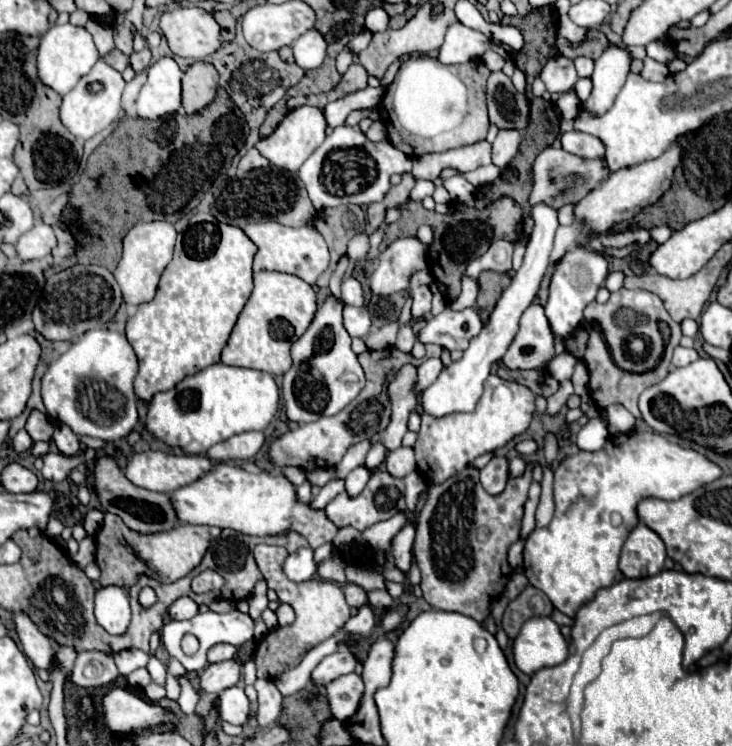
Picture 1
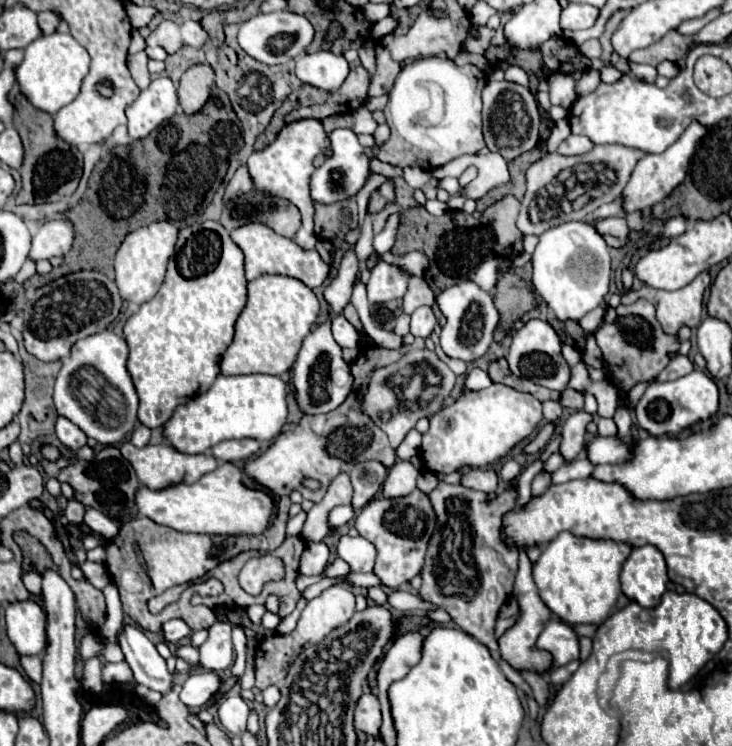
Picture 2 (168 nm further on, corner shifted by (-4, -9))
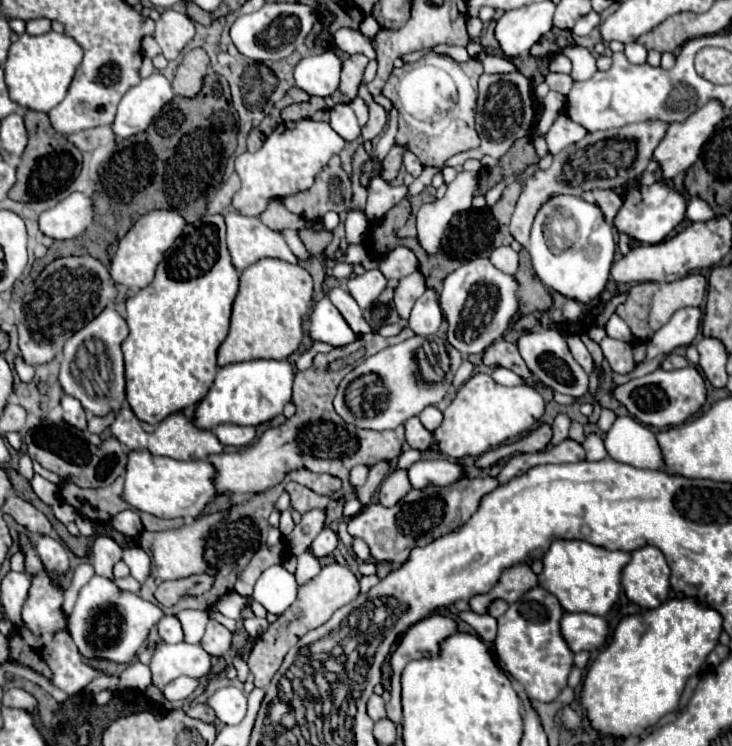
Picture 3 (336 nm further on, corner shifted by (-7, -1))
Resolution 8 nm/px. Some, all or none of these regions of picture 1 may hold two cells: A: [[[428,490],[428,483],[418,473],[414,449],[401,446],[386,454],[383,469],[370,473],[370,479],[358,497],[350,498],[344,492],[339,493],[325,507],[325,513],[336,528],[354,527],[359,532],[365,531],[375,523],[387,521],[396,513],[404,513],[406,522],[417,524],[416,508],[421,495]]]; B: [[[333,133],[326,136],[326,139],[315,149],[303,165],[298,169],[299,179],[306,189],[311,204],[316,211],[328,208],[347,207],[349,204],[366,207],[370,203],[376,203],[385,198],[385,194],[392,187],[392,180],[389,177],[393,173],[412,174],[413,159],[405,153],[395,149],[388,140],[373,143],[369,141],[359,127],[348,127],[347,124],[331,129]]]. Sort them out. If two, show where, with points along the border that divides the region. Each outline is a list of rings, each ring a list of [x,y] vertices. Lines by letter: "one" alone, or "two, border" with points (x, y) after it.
A: two, border (383, 469), (392, 476), (398, 477), (407, 476), (414, 471), (417, 472)
B: one

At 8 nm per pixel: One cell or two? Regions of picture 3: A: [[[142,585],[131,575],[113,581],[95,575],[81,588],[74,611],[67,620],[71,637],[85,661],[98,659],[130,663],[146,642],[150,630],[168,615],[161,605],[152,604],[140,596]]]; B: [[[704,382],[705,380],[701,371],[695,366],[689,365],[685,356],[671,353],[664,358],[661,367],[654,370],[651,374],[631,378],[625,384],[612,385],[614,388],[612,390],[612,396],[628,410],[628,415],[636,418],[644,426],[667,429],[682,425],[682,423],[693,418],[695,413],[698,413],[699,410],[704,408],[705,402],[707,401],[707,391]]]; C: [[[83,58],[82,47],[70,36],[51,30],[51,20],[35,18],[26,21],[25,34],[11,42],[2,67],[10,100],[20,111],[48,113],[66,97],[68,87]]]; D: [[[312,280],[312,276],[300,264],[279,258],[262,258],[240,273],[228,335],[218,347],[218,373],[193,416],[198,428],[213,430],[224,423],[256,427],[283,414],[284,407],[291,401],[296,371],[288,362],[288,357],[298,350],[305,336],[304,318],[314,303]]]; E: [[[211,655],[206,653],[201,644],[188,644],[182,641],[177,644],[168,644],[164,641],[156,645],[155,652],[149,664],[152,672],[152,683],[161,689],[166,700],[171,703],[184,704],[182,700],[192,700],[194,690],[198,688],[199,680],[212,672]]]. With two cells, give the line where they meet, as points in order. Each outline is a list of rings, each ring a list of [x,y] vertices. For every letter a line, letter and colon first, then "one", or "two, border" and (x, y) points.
A: two, border (111, 581), (123, 589), (138, 593)
B: two, border (688, 365), (671, 370), (663, 369), (661, 366)
C: two, border (50, 28), (48, 31), (37, 35), (25, 33)
D: two, border (287, 359), (247, 359), (219, 367)
E: two, border (198, 681), (194, 677), (179, 675), (161, 689)

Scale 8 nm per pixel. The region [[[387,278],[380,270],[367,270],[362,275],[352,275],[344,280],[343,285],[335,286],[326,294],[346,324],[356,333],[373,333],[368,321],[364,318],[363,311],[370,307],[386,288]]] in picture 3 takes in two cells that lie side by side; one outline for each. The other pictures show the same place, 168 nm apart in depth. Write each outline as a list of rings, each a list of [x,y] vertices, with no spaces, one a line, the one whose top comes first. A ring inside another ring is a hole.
[[[377,269],[367,270],[362,275],[352,275],[343,282],[345,290],[363,311],[378,299],[386,284],[387,278]]]
[[[341,284],[335,286],[326,294],[332,304],[336,306],[336,309],[342,318],[346,320],[346,324],[350,326],[350,329],[356,333],[357,336],[361,334],[373,333],[372,328],[368,325],[368,321],[364,318],[363,310],[358,306],[354,298],[350,296],[350,293],[345,290],[345,287]]]

